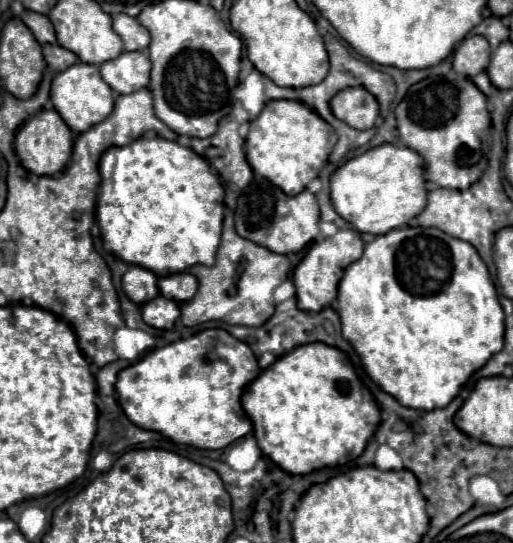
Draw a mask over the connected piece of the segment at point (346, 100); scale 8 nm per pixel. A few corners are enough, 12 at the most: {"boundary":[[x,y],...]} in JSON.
{"boundary":[[349,87],[331,111],[353,129],[371,129],[379,105],[369,91]]}

